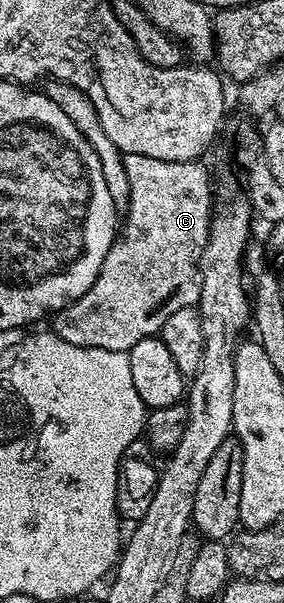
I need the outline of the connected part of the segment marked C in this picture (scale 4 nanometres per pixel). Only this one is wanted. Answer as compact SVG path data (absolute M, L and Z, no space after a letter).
M144 154L126 156L125 161L130 205L124 209L124 219L113 246L108 250L108 258L104 258L104 266L96 282L88 286L88 292L52 317L52 331L72 346L129 353L136 342L158 336L164 322L168 322L169 316L176 314L176 310L193 308L200 298L200 258L210 237L212 219L209 170L198 160L164 162Z

